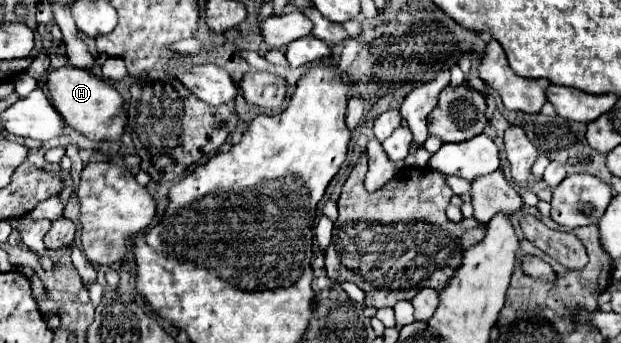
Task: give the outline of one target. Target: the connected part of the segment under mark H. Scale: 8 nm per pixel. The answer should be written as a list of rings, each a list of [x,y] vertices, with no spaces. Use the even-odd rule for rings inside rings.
[[[62,66],[48,74],[48,88],[56,110],[68,126],[72,126],[74,130],[78,130],[94,142],[116,142],[122,138],[126,126],[124,98],[110,82],[88,70]]]

